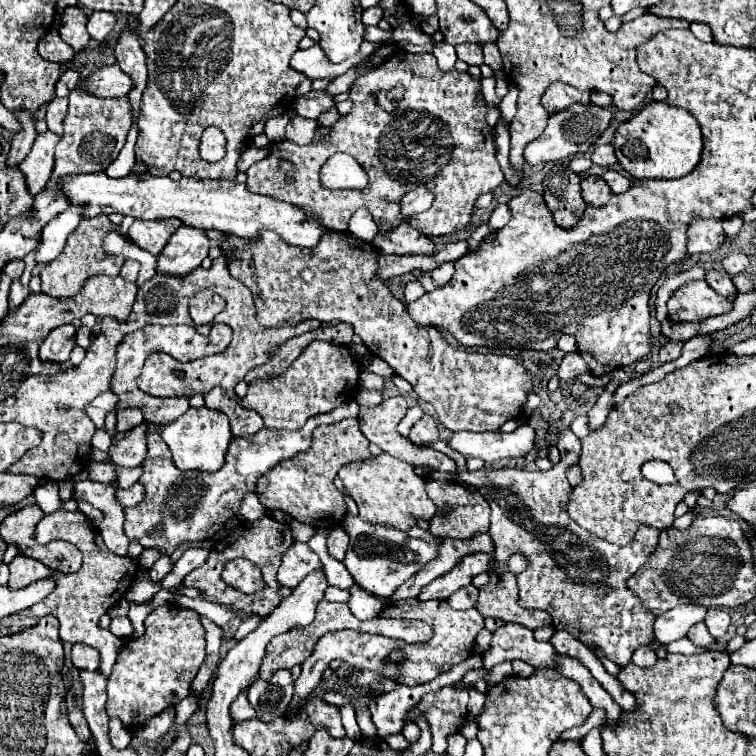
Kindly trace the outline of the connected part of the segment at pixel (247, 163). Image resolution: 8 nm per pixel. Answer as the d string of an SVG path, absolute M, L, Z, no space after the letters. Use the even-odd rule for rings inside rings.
M247 147L237 163L237 171L247 171L253 163L265 159L265 155L269 155L269 149L255 149L255 147Z

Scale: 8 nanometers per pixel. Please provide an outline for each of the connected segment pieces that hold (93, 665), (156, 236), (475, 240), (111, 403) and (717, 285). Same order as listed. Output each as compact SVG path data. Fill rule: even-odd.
M83 643L73 645L71 661L77 669L85 669L85 671L99 671L99 667L101 667L99 651L93 647L85 647Z
M163 219L163 221L135 221L129 229L129 239L151 255L159 255L169 241L169 237L181 227L179 219Z
M486 223L479 226L468 239L469 243L468 253L470 253L471 251L475 251L475 249L478 249L483 239L485 239L485 237L487 237L489 233L491 233L491 230L487 227Z
M111 391L101 393L97 399L91 401L91 405L99 407L99 409L105 409L105 411L115 411L117 409L117 395L113 395Z
M707 269L705 271L705 281L709 283L709 287L713 287L717 293L721 295L735 295L737 289L731 281L731 277L725 271L717 271L717 269Z

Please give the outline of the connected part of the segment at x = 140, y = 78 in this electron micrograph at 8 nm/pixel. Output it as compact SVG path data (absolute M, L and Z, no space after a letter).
M123 29L119 33L119 41L115 45L115 57L117 57L117 65L137 83L137 87L129 93L131 105L133 105L133 123L137 123L139 119L139 101L143 95L143 89L147 85L147 67L145 67L145 53L137 41L137 35Z

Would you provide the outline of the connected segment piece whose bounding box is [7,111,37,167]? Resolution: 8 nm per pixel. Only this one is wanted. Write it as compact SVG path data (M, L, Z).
M19 111L15 115L21 119L21 123L25 123L25 131L21 131L21 135L13 137L11 151L7 155L7 167L17 167L27 157L27 153L31 151L31 145L33 145L35 137L37 137L35 117L29 115L29 111Z

